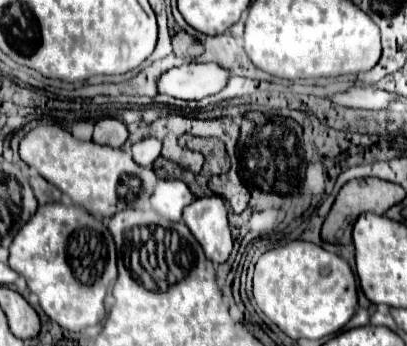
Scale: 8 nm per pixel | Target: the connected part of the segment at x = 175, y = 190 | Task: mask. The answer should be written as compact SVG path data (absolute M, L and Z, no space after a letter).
M159 179L159 185L155 187L155 193L151 197L151 205L165 219L179 221L183 209L189 203L193 203L193 199L195 199L193 193L189 191L189 187L183 181L179 181L179 179L173 179L173 181Z

